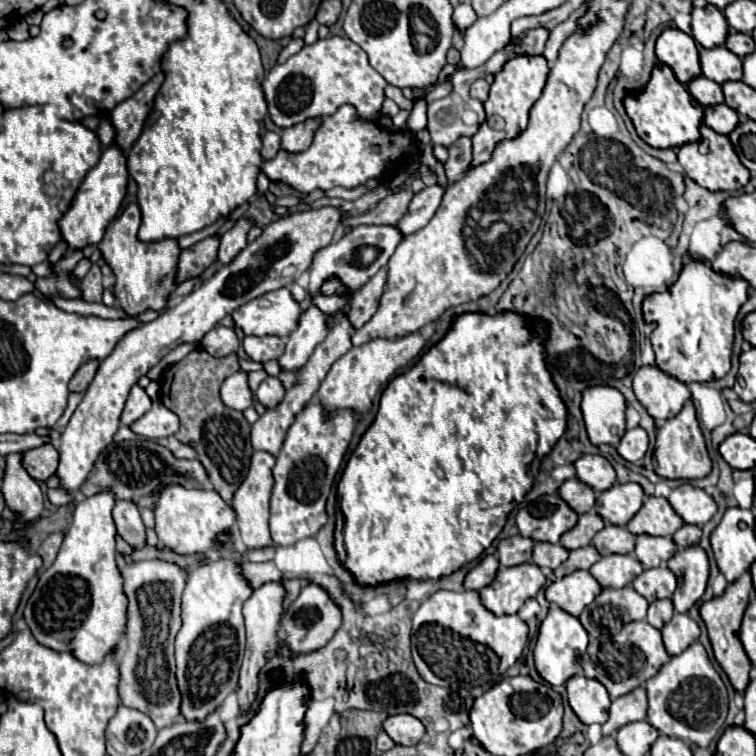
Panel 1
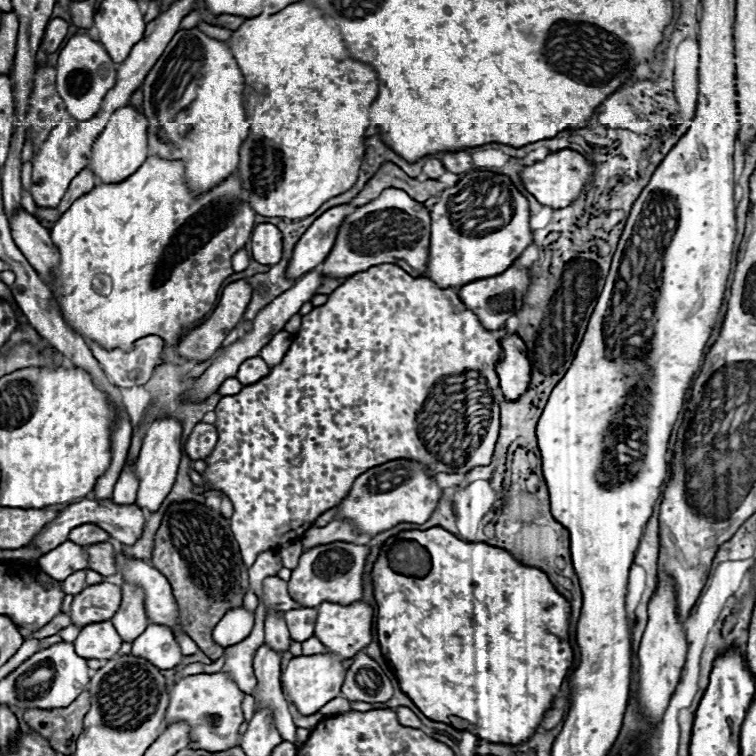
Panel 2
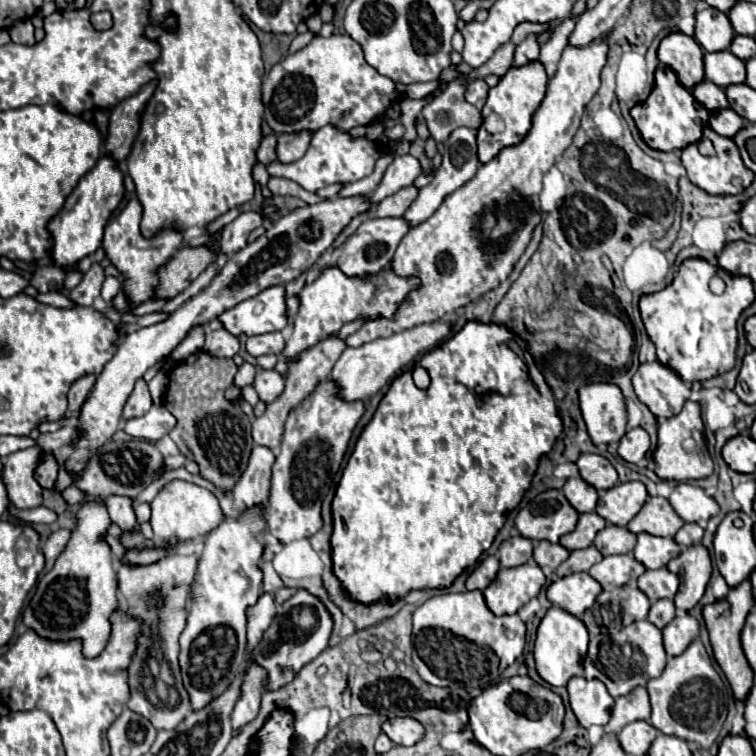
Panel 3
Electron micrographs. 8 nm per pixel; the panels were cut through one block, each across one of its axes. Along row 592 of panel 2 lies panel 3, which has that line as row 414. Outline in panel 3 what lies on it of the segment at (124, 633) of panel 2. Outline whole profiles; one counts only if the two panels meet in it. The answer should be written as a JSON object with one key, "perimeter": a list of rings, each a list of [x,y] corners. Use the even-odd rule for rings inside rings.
{"perimeter":[[[138,380],[126,406],[124,406],[124,414],[122,418],[124,420],[130,420],[130,418],[138,418],[142,414],[146,414],[152,406],[152,398],[150,398],[150,392],[148,392],[148,384],[144,380]]]}

